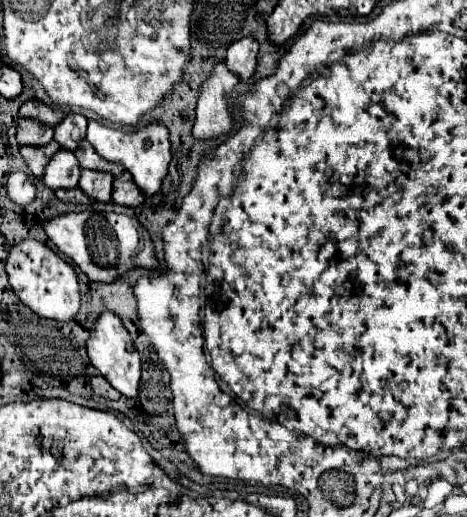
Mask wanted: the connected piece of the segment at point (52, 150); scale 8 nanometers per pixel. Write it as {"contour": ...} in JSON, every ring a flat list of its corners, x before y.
{"contour":[[56,141,48,143,46,147,20,147,20,155,24,157,26,165,30,167,32,175,34,175,36,179,40,179,40,177,44,175,46,165,50,163,50,159,52,159,58,151,60,151,60,147,58,147]]}

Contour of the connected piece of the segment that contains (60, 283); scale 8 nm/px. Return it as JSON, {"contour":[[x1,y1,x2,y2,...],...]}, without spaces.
{"contour":[[26,239,18,243,16,247,12,247,6,259,6,273,10,277,10,285,14,293,36,315,44,319,54,319,54,321,70,321,76,317,80,309,78,277,74,269,62,257,58,257,52,249,48,249,44,243]]}

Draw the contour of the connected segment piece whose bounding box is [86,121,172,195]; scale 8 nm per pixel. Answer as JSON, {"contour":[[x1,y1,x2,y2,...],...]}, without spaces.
{"contour":[[96,121,88,123,88,135,86,139,92,143,96,153,112,163,120,163,132,177,134,183,140,187,144,195,156,195,162,189,162,181,168,175,168,165,172,159,170,153,170,141,168,141,168,129,164,125,148,125,132,135,104,127]]}

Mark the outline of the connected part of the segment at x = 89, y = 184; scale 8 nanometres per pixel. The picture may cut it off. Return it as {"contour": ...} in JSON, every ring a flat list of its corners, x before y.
{"contour":[[82,169,82,179,78,183,78,187,92,199,96,201,104,201,108,203,112,199,112,181,110,175,98,175,96,171,86,171]]}

